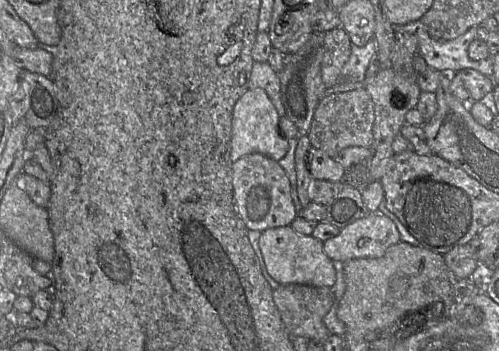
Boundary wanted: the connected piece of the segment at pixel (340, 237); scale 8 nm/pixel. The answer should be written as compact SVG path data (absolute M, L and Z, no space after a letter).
M374 213L341 229L338 235L323 242L323 249L333 262L343 263L356 258L381 257L390 246L399 242L400 235L395 224L388 217Z

